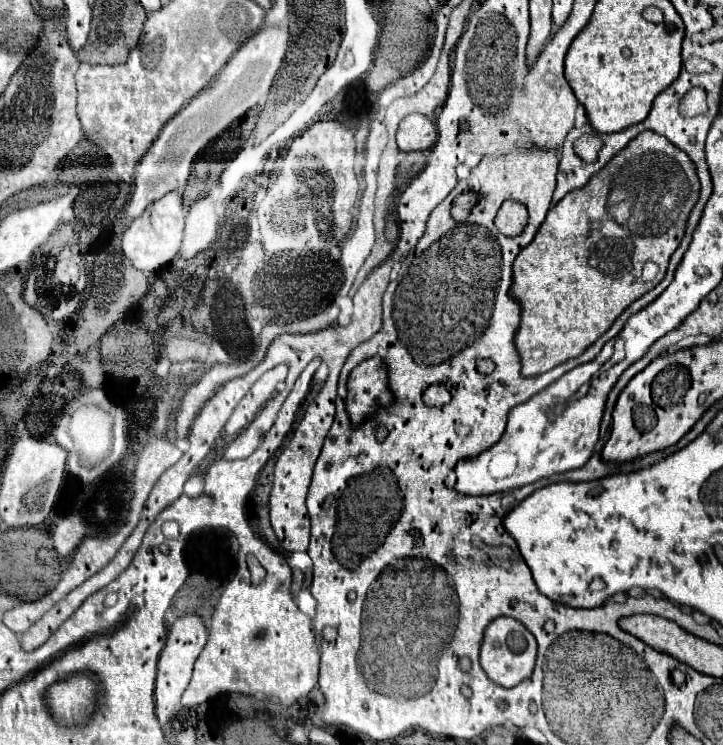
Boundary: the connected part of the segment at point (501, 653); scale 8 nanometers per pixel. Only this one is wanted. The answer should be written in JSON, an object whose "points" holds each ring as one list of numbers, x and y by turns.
{"points":[[496,618,484,632,480,648,480,666,494,684,502,688,512,688,522,680,530,678,536,664,536,650,538,650,536,638,534,634,528,632,528,628,524,628,522,622,514,618]]}

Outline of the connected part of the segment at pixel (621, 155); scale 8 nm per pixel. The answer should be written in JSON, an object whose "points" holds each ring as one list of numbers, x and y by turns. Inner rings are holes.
{"points":[[648,130,648,132,638,134,634,140,630,140,628,146,622,152,618,152,598,174,594,174,588,180,586,186,568,192,554,208,548,210,548,216,542,222,542,226,540,226,538,234,534,236,534,240,514,260,512,296,516,300,520,300,520,306,522,306,522,324,520,324,518,332,516,332,516,348,518,348,518,354,522,358,522,374,524,376,536,376,536,374,548,372,550,368,566,362,568,358,574,358,574,356,582,354,590,344,594,344,612,326,612,322,616,320,616,316,620,316,622,310,626,310,634,300,638,300,642,294,646,294,648,290,652,290,664,278,666,268,668,268,668,260,674,254,674,250,680,246,680,240,682,240,684,228,686,228,686,220,690,216,690,210,698,202,698,194,700,194,700,182,698,182,698,176,696,176,696,166,688,158,688,154,684,150,680,150,680,148,674,148,674,144,668,138,664,138,664,136],[648,260,656,262,660,266,660,272,654,278,654,282,644,284,642,282,642,266]]}

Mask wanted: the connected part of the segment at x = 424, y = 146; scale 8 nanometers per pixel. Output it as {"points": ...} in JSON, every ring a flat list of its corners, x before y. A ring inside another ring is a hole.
{"points":[[408,114,396,132,396,142,402,152,428,150,436,142,436,124,422,114]]}

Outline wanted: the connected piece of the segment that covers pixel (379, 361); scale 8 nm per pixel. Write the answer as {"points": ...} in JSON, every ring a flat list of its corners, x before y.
{"points":[[382,356,362,360,358,368,350,372,346,386,346,412,354,428,368,422,378,408,388,408,394,404,394,394,388,386,386,360]]}

